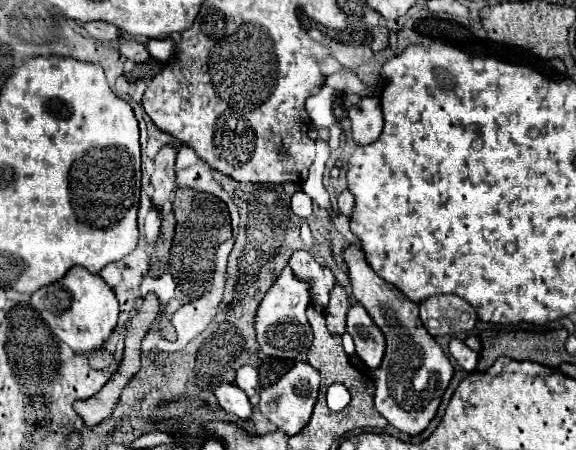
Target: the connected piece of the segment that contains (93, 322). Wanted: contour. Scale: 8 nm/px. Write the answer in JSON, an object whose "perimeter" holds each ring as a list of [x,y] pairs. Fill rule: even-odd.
{"perimeter":[[[72,269],[64,281],[38,289],[26,305],[32,305],[48,325],[50,333],[60,343],[66,343],[74,353],[92,353],[104,349],[104,343],[112,335],[120,313],[114,291],[102,277],[92,275],[86,269]]]}

